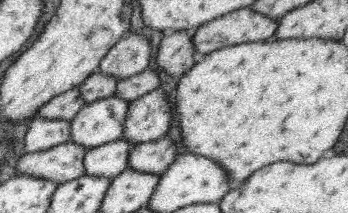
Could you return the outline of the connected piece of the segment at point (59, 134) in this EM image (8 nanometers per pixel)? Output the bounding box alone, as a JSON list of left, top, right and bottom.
[24,117,71,154]

